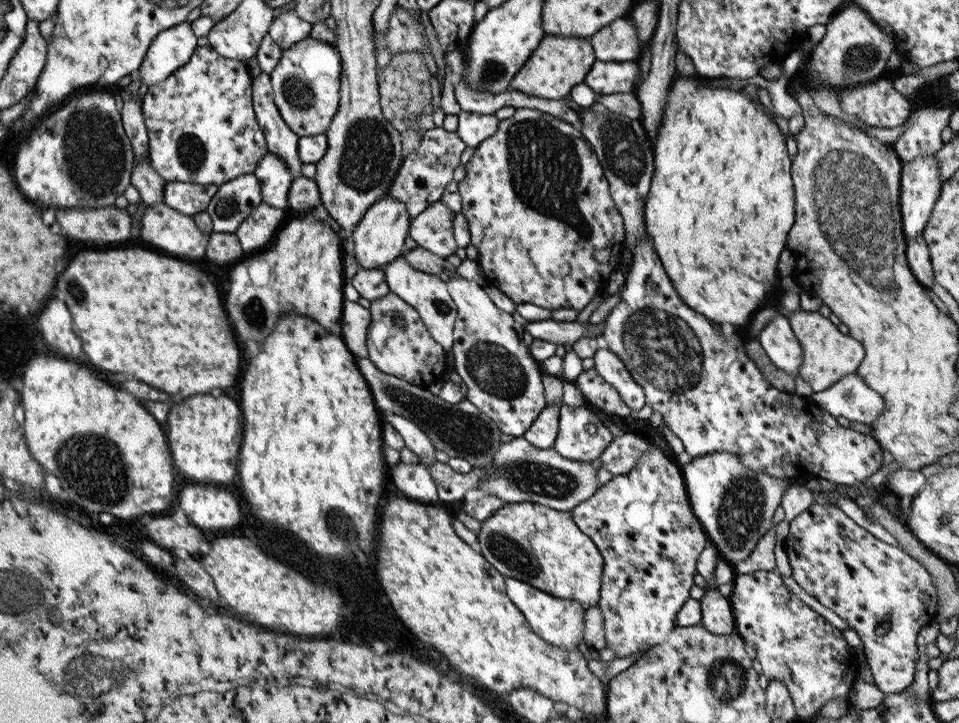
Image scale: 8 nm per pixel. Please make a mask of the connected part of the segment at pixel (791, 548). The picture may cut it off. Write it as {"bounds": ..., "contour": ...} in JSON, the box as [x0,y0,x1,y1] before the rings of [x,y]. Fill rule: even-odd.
{"bounds":[784,502,938,694],"contour":[[[815,502],[790,522],[784,544],[791,575],[798,586],[857,632],[875,685],[888,694],[899,693],[912,686],[915,666],[920,658],[916,639],[920,629],[934,622],[938,608],[936,587],[926,568],[900,547],[878,540],[831,503]]]}

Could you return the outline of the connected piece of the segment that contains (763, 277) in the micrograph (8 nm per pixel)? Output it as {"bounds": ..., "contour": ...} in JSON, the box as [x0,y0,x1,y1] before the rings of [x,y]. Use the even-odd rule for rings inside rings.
{"bounds":[643,77,794,328],"contour":[[[680,77],[672,81],[664,110],[664,120],[656,136],[650,136],[654,144],[654,176],[650,190],[645,197],[643,208],[643,220],[645,232],[652,240],[652,247],[658,255],[671,283],[674,285],[680,298],[697,313],[703,314],[708,320],[715,323],[727,322],[733,328],[744,328],[750,322],[752,312],[756,312],[760,306],[766,304],[766,296],[774,294],[776,290],[776,264],[780,258],[780,252],[786,248],[786,236],[794,224],[794,183],[792,183],[792,168],[787,145],[782,132],[776,123],[766,115],[762,106],[758,106],[746,93],[734,90],[730,87],[721,88],[707,85],[708,79],[702,77]]]}

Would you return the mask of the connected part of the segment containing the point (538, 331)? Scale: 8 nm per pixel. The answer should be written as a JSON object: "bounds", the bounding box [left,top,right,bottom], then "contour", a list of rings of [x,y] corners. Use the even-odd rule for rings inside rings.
{"bounds":[522,318,590,345],"contour":[[[552,318],[544,321],[529,322],[522,328],[534,339],[553,342],[556,345],[573,344],[590,334],[589,323],[558,322]]]}

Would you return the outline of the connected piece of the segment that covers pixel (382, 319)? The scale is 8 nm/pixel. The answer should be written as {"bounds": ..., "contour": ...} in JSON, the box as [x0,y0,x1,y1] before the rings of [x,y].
{"bounds":[367,291,450,389],"contour":[[[390,291],[383,297],[371,300],[369,309],[371,323],[367,332],[367,357],[378,370],[424,389],[430,388],[433,382],[445,381],[450,371],[445,350],[432,338],[413,306]]]}

